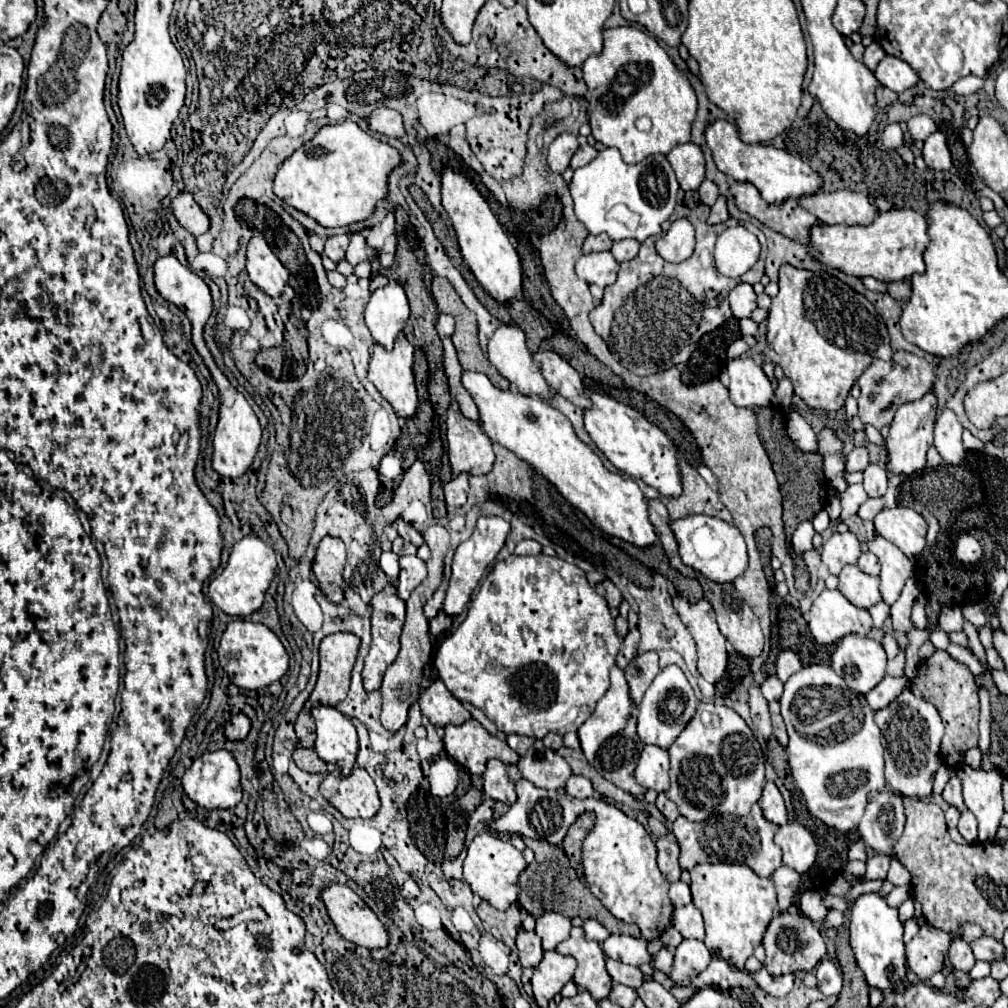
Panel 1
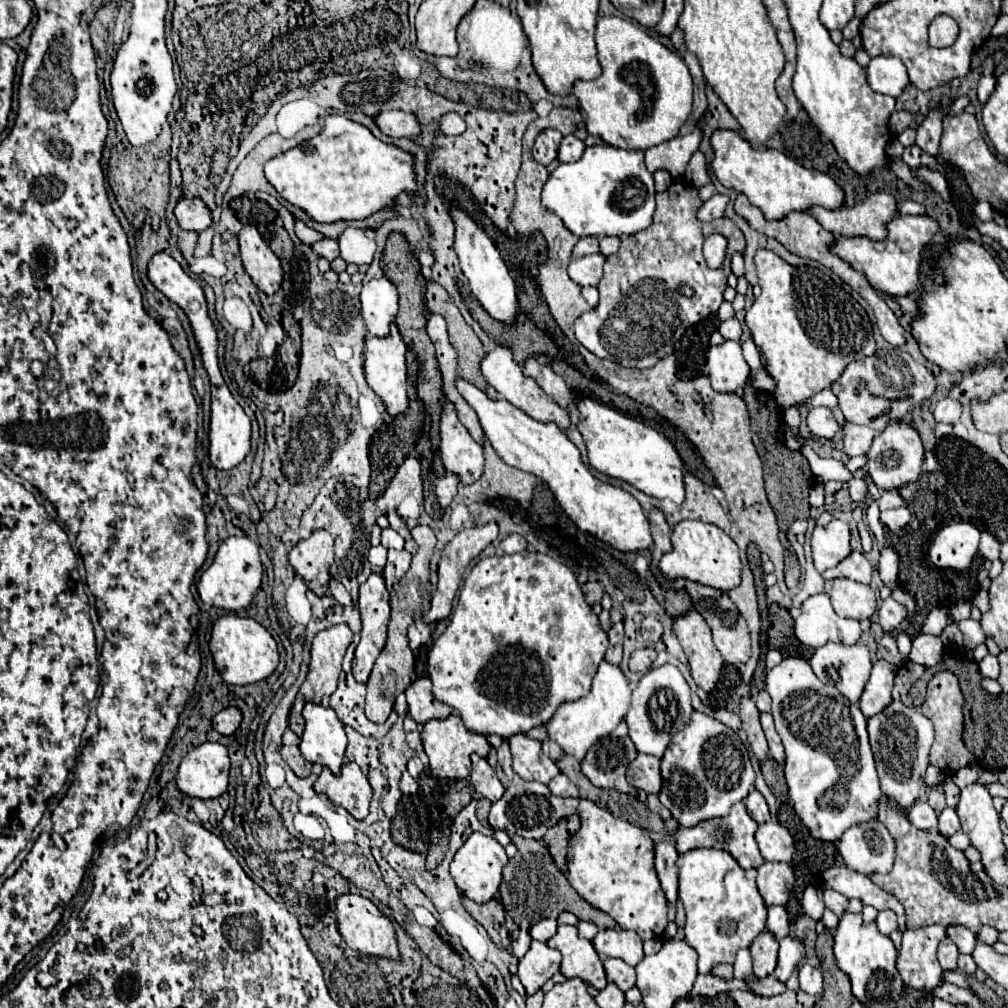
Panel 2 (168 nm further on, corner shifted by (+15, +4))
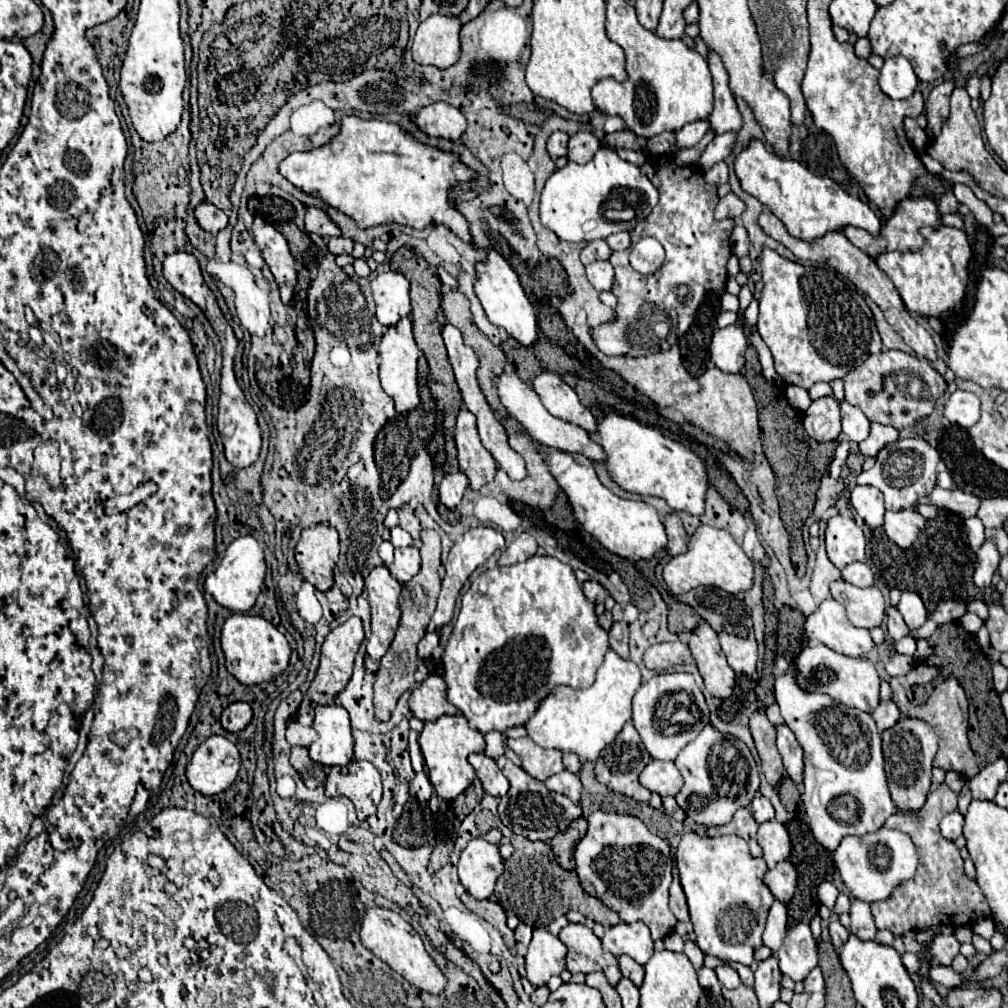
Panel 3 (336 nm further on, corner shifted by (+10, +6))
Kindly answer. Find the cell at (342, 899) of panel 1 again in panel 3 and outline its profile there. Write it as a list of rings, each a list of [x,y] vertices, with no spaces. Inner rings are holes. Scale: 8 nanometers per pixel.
[[[370,907],[362,919],[360,937],[362,937],[362,943],[374,955],[378,955],[384,963],[388,963],[388,967],[392,971],[400,973],[410,985],[414,985],[426,993],[432,993],[432,995],[444,993],[444,989],[448,985],[444,973],[438,969],[434,959],[424,949],[424,943],[422,943],[420,935],[414,931],[414,927],[410,923],[406,923],[398,913],[382,909],[382,907]]]

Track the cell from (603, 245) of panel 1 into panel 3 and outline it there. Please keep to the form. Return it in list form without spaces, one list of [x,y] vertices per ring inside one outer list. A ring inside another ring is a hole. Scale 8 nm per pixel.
[[[590,241],[584,249],[582,249],[582,253],[580,253],[580,259],[582,259],[582,263],[584,265],[588,265],[588,263],[594,263],[594,261],[604,261],[604,259],[610,259],[610,255],[612,255],[612,249],[608,247],[608,243],[606,241]]]

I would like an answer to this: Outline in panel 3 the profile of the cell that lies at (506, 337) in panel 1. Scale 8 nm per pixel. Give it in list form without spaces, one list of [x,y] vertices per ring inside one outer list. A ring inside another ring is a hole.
[[[502,373],[502,375],[496,379],[496,383],[498,383],[498,393],[500,393],[502,405],[508,409],[508,413],[510,413],[520,425],[524,425],[524,429],[526,429],[526,433],[530,435],[532,441],[536,441],[536,443],[540,443],[540,445],[544,445],[544,447],[550,447],[550,449],[584,455],[584,457],[588,457],[588,459],[594,461],[594,463],[602,463],[602,465],[606,463],[606,453],[604,453],[604,449],[602,449],[598,443],[594,443],[594,441],[590,439],[590,435],[588,435],[584,429],[580,429],[578,425],[566,423],[566,421],[562,421],[562,419],[558,419],[558,417],[552,417],[552,415],[546,411],[546,407],[540,403],[536,391],[534,391],[530,385],[526,385],[524,381],[520,381],[520,377],[518,377],[516,373]]]

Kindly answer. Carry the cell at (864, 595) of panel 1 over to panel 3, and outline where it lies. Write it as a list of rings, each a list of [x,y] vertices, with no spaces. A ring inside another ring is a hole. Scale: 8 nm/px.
[[[838,579],[830,585],[832,597],[844,605],[848,619],[854,627],[864,627],[864,629],[874,629],[880,627],[886,615],[886,603],[882,593],[876,587],[854,587],[846,583],[844,579]]]

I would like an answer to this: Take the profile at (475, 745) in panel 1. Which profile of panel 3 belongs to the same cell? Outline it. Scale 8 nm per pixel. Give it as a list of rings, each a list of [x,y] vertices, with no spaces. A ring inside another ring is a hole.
[[[442,715],[438,721],[426,721],[424,729],[418,737],[420,751],[424,755],[424,763],[428,767],[428,779],[436,789],[436,795],[450,801],[456,799],[464,789],[470,787],[476,773],[474,767],[468,763],[470,753],[482,753],[486,743],[480,731],[474,731],[464,715]]]

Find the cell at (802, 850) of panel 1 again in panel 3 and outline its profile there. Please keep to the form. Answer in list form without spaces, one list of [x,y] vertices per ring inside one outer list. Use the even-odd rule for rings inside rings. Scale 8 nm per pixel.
[[[766,821],[758,827],[758,843],[764,849],[764,859],[768,867],[774,867],[776,863],[786,861],[792,851],[788,831],[778,821]]]

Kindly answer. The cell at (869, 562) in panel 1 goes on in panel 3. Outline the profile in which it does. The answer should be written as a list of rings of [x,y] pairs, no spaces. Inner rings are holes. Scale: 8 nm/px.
[[[850,563],[842,569],[842,579],[856,585],[856,587],[870,587],[874,581],[872,569],[864,563]]]

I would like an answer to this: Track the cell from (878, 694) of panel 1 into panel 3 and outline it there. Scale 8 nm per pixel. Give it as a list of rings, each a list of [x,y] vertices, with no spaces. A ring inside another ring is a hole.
[[[890,701],[890,703],[880,703],[878,709],[872,713],[872,717],[874,717],[874,721],[876,721],[876,725],[878,725],[880,733],[882,733],[882,731],[894,727],[894,723],[898,723],[898,719],[902,715],[900,715],[898,707]]]

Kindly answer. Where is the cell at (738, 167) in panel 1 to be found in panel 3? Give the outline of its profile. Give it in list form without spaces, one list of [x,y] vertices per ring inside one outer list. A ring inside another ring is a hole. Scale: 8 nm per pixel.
[[[750,141],[748,149],[736,157],[734,171],[742,183],[742,189],[764,203],[786,225],[786,229],[802,241],[822,239],[822,235],[830,231],[842,231],[848,225],[860,227],[870,235],[880,237],[882,221],[866,203],[850,197],[836,181],[812,175],[798,161],[778,157],[776,153],[768,151],[762,141]]]

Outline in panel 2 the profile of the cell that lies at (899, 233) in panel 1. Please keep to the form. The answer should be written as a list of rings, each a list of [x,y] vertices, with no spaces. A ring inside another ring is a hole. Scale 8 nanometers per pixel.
[[[897,215],[887,223],[889,235],[883,241],[873,241],[869,237],[845,237],[839,235],[831,245],[833,255],[841,257],[853,269],[863,273],[875,291],[887,295],[907,295],[919,289],[919,263],[921,249],[933,241],[939,225],[927,215]]]

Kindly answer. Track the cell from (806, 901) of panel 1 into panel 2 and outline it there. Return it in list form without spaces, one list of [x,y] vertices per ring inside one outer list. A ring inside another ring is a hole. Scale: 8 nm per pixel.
[[[809,885],[805,891],[803,891],[803,897],[801,897],[801,907],[803,907],[803,913],[809,915],[811,919],[819,921],[823,911],[825,911],[825,903],[823,903],[823,891],[819,887],[813,887]]]

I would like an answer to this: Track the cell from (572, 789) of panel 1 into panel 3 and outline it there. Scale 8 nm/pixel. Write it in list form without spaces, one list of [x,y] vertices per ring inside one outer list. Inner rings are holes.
[[[560,771],[560,773],[556,773],[556,775],[552,775],[552,777],[548,777],[546,781],[542,781],[544,785],[546,785],[546,789],[548,791],[554,791],[554,793],[562,793],[562,795],[566,795],[572,803],[578,803],[580,801],[580,793],[582,793],[582,783],[580,783],[580,779],[574,775],[574,773],[570,773],[570,771]]]

